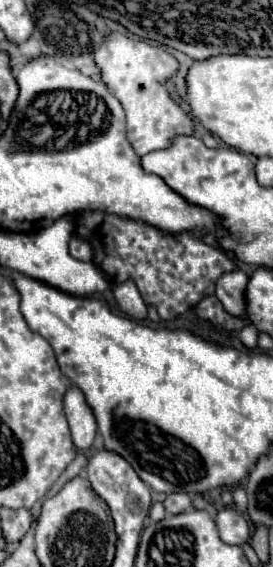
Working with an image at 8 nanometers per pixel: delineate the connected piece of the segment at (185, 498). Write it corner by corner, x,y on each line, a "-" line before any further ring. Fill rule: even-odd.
173,493
173,495
167,495
163,505
169,513
183,513
183,511
191,509
193,499
187,493

